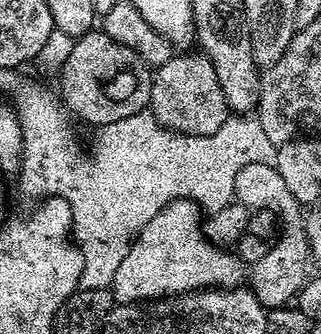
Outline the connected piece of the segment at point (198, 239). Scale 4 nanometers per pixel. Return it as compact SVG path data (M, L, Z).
M188 198L166 204L166 208L162 208L158 216L140 230L124 253L110 287L113 299L120 304L139 304L177 294L190 294L194 290L243 283L240 281L244 278L245 263L235 253L209 242L201 230L201 223L200 207Z

